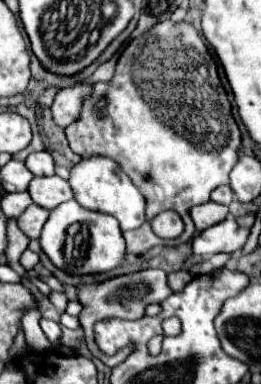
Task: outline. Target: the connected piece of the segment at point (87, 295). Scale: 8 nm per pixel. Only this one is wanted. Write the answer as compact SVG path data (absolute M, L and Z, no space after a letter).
M149 268L149 270L141 270L141 272L133 272L133 274L123 274L123 276L115 276L109 278L105 282L97 282L97 284L81 284L77 286L77 300L81 302L83 310L79 314L79 324L85 332L89 350L93 354L93 358L99 358L103 364L107 366L117 366L119 360L103 354L95 340L93 340L93 324L105 318L125 318L125 320L137 320L145 316L145 308L149 304L155 302L163 302L169 294L173 294L173 290L167 284L167 272L161 268Z

